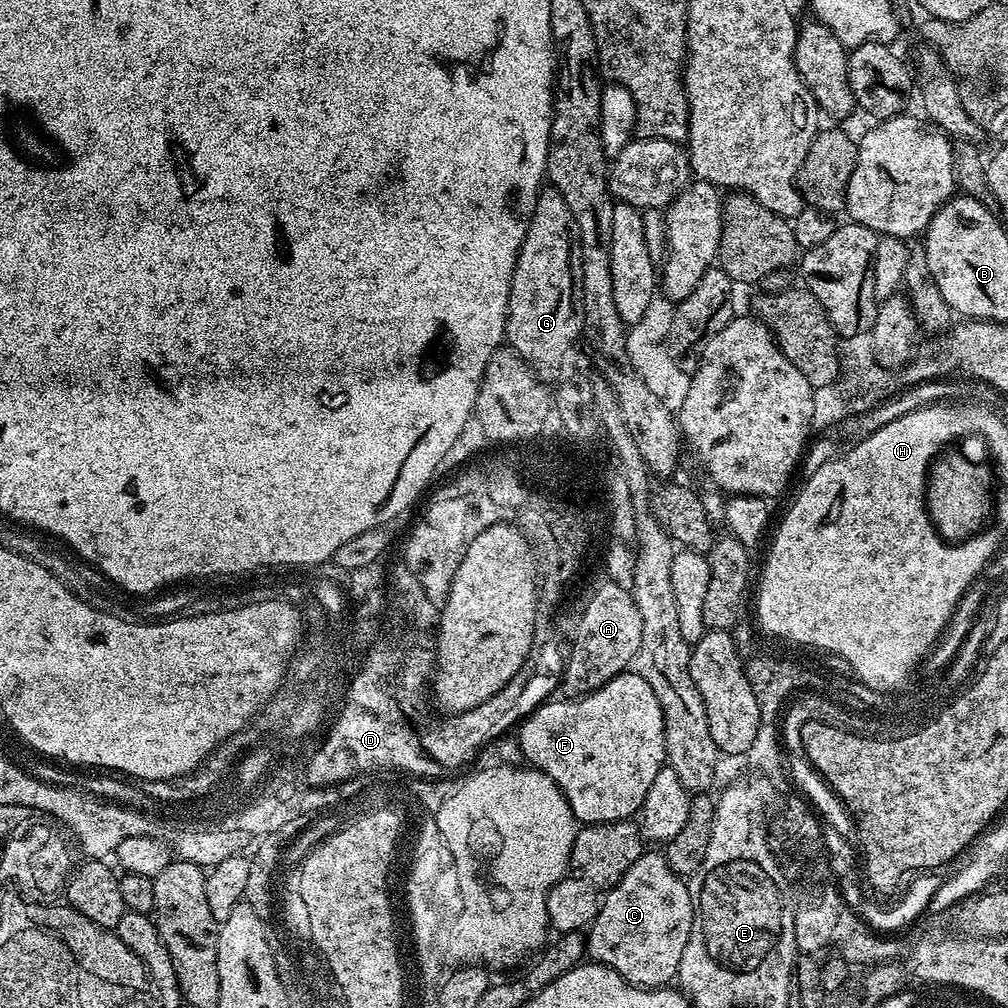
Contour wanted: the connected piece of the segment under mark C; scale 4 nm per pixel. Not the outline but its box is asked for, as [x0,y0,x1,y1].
[586,851,693,988]

